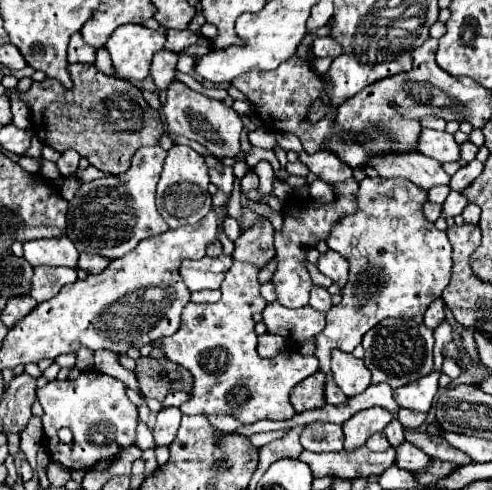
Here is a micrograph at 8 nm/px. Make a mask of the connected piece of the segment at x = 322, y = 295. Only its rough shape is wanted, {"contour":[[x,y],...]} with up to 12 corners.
{"contour":[[312,287],[310,305],[328,313],[330,293],[324,287]]}

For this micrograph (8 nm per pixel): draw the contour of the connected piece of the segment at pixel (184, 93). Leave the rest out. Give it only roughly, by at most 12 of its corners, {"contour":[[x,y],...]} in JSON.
{"contour":[[172,81],[162,107],[168,131],[216,159],[240,153],[232,107]]}

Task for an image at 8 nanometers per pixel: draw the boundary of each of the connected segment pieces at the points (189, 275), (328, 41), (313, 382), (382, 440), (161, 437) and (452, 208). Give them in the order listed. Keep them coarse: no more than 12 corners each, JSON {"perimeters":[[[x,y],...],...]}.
{"perimeters":[[[232,257],[182,261],[190,291],[220,289]],[[332,37],[314,39],[316,57],[338,57],[342,47]],[[324,373],[300,381],[292,393],[294,409],[324,407]],[[382,433],[368,437],[370,451],[386,451],[390,447]],[[162,409],[154,427],[156,445],[170,445],[180,427],[180,409]],[[450,193],[442,217],[452,219],[468,205],[466,195]]]}

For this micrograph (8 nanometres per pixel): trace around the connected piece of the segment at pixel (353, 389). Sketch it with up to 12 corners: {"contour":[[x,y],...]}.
{"contour":[[332,351],[332,375],[348,397],[372,379],[362,359]]}

